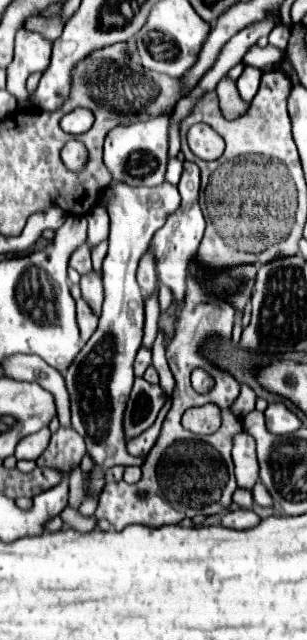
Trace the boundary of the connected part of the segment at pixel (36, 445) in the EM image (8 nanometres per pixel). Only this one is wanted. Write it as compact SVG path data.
M44 426L42 430L34 432L34 434L28 434L26 438L22 438L16 446L16 458L18 460L36 460L48 446L48 440L50 440L50 428Z

